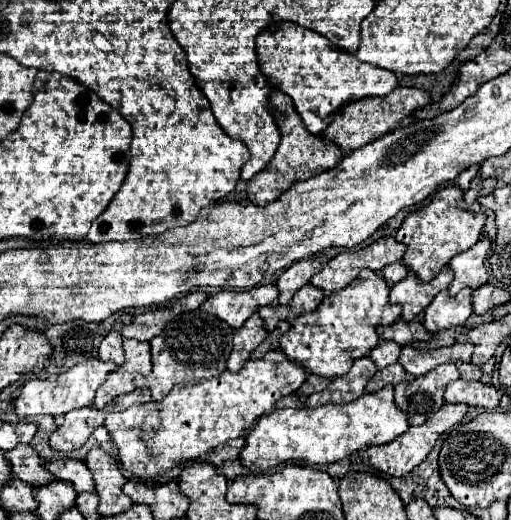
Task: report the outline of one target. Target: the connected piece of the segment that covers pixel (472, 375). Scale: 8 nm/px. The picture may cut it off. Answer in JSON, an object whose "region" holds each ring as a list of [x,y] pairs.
{"region":[[[458,361],[456,367],[458,367],[458,371],[460,371],[460,377],[466,379],[466,381],[480,381],[480,377],[482,377],[480,367],[472,367],[470,363],[462,363],[462,361]]]}

